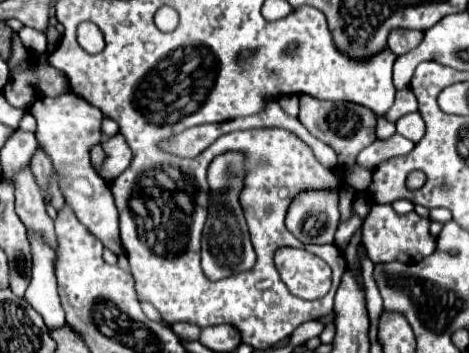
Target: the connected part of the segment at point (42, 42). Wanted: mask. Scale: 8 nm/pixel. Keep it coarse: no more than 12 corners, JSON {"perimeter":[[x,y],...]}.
{"perimeter":[[25,26],[17,32],[33,54],[45,54],[47,36]]}

